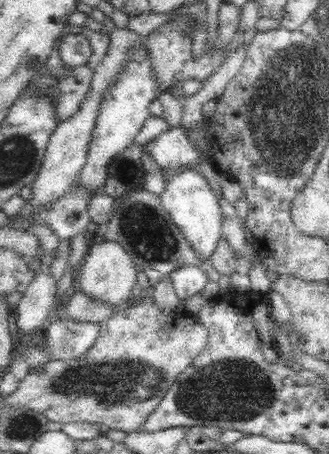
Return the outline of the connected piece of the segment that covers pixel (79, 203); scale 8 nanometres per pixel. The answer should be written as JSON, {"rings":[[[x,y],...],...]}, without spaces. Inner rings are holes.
{"rings":[[[76,181],[65,196],[36,218],[35,225],[47,223],[58,234],[59,241],[72,240],[87,230],[91,221],[88,213],[91,199],[92,190]]]}

